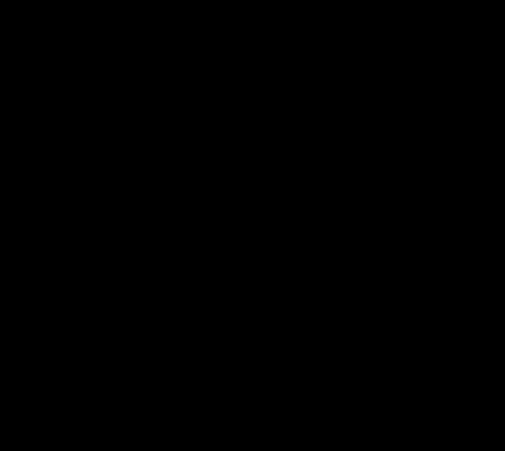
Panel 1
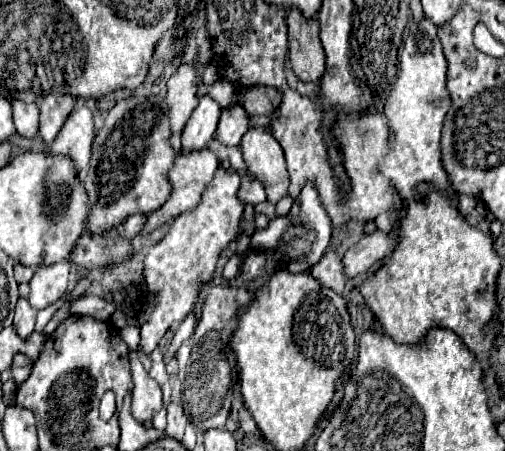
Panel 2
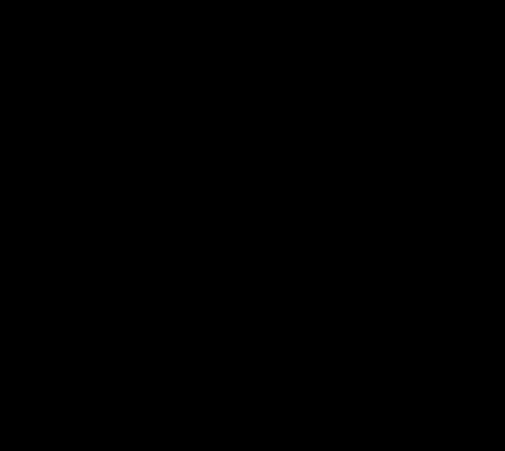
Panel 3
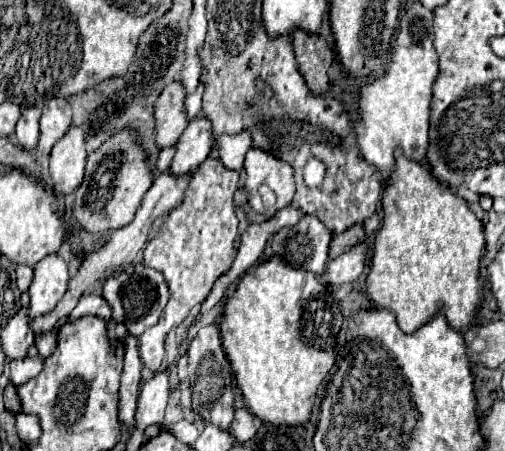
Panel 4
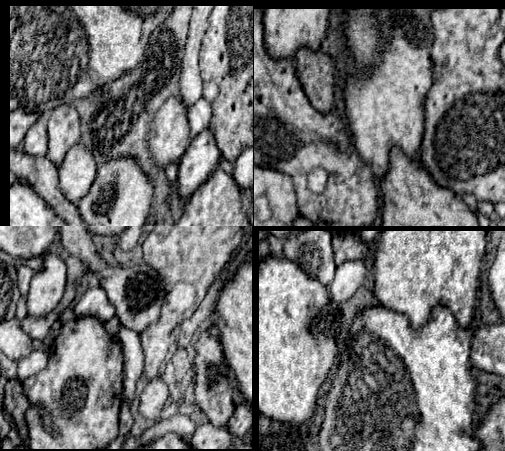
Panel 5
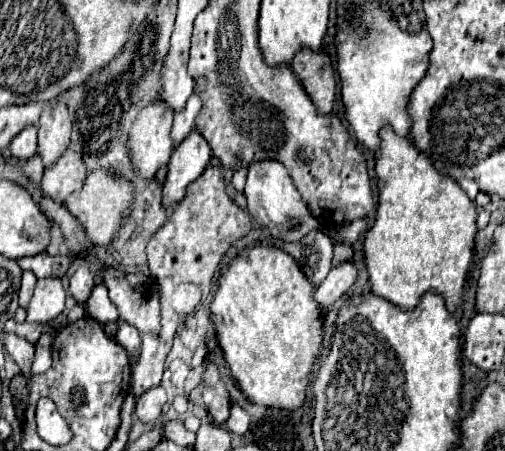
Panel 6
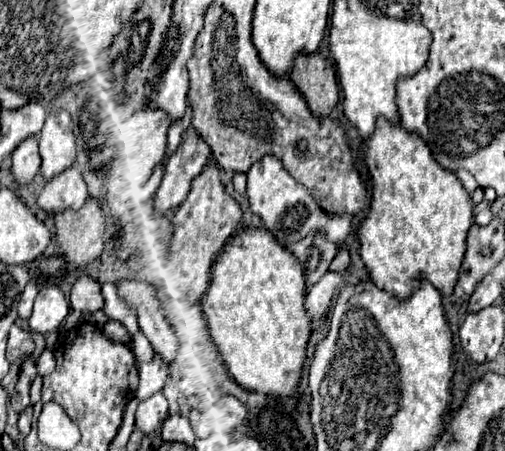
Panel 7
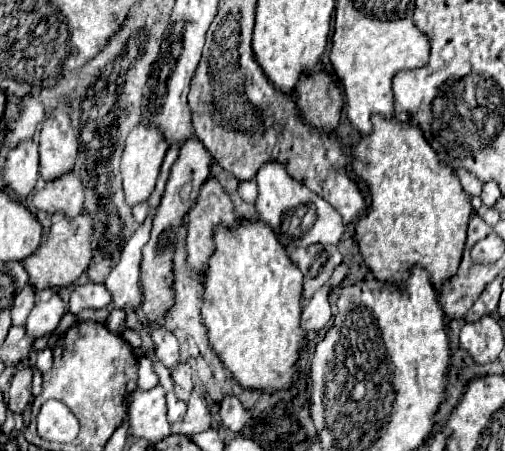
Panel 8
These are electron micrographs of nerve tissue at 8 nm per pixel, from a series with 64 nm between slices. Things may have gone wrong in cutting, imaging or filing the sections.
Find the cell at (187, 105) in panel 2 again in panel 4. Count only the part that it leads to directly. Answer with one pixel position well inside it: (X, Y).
(170, 123)

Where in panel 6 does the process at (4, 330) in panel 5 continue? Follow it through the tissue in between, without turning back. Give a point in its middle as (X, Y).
(23, 353)

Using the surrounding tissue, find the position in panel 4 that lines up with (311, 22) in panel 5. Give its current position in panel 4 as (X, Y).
(310, 13)

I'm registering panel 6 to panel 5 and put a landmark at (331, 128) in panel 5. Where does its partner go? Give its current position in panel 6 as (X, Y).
(330, 119)

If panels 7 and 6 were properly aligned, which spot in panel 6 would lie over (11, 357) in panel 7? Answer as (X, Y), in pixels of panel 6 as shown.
(9, 352)

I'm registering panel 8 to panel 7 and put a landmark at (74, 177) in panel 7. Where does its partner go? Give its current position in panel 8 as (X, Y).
(72, 172)

